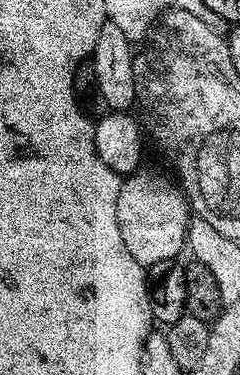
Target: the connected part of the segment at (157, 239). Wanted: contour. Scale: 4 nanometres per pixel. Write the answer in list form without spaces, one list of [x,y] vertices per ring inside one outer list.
[[[135,173],[125,176],[122,180],[122,188],[116,197],[116,221],[120,225],[120,237],[124,237],[124,245],[128,253],[142,267],[155,267],[158,263],[168,263],[177,260],[178,254],[183,253],[187,246],[187,227],[192,220],[192,212],[185,195],[173,182],[166,179],[153,179],[150,175]]]

